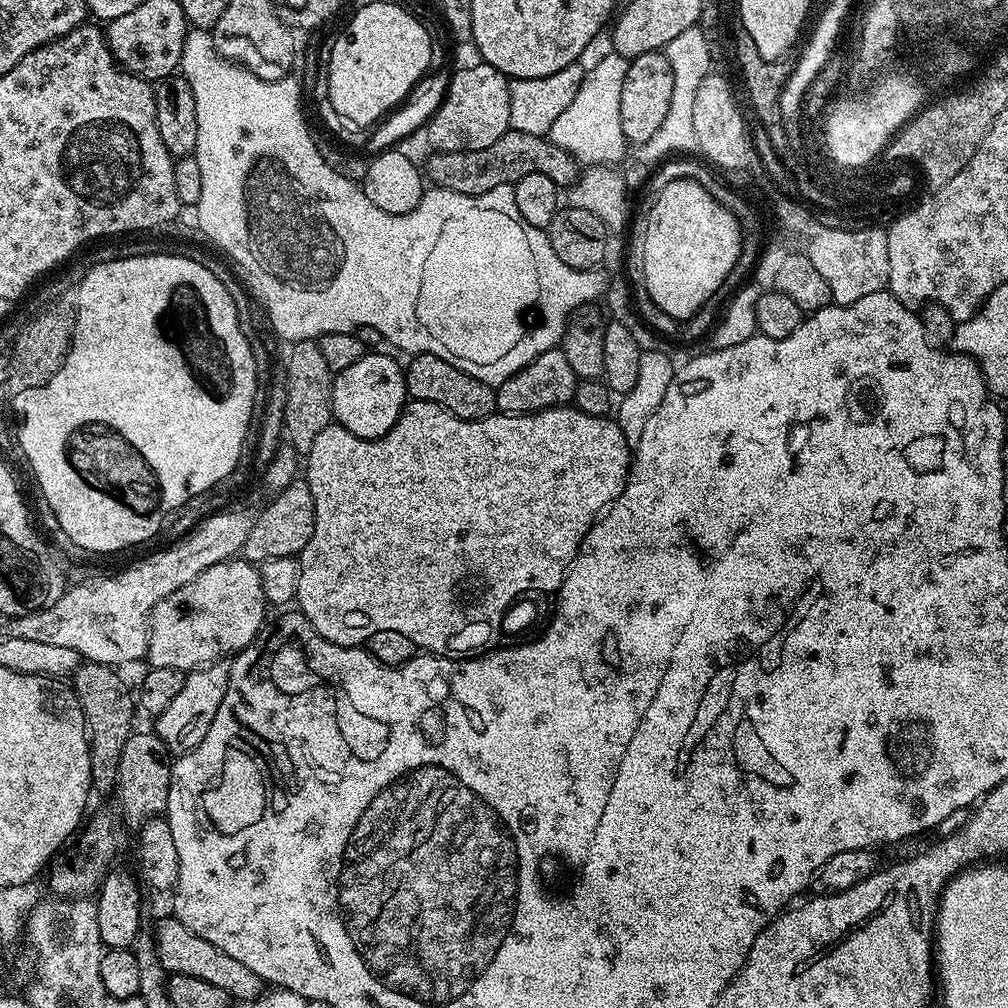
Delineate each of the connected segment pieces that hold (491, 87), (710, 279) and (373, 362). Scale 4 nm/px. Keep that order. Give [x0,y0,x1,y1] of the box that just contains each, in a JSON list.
[[426,62,511,152],[642,179,742,322],[332,350,406,440]]

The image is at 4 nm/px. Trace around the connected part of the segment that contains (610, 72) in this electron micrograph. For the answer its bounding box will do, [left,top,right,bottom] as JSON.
[548,52,629,166]

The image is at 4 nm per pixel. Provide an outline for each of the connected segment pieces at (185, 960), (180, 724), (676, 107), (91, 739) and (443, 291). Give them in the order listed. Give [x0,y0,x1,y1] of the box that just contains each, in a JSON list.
[[155,918,265,1001],[154,658,230,754],[639,26,714,162],[70,663,134,793],[179,30,608,386]]

